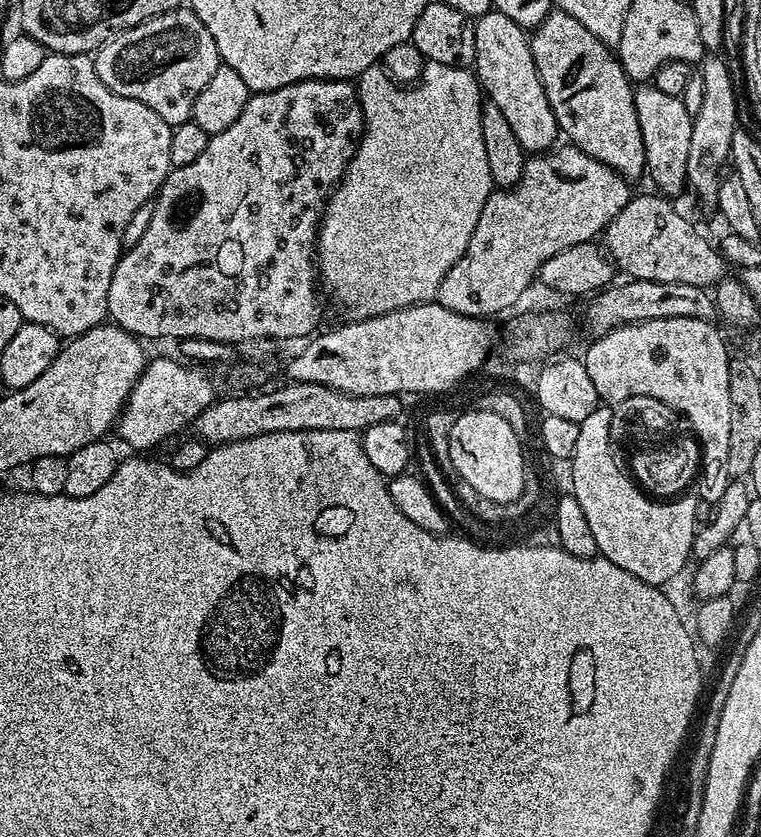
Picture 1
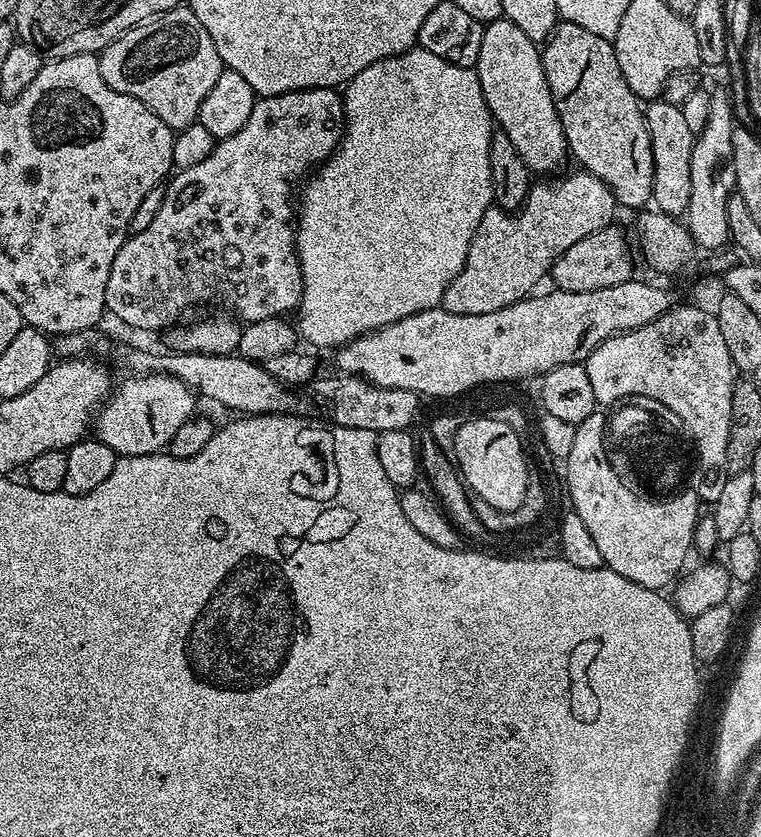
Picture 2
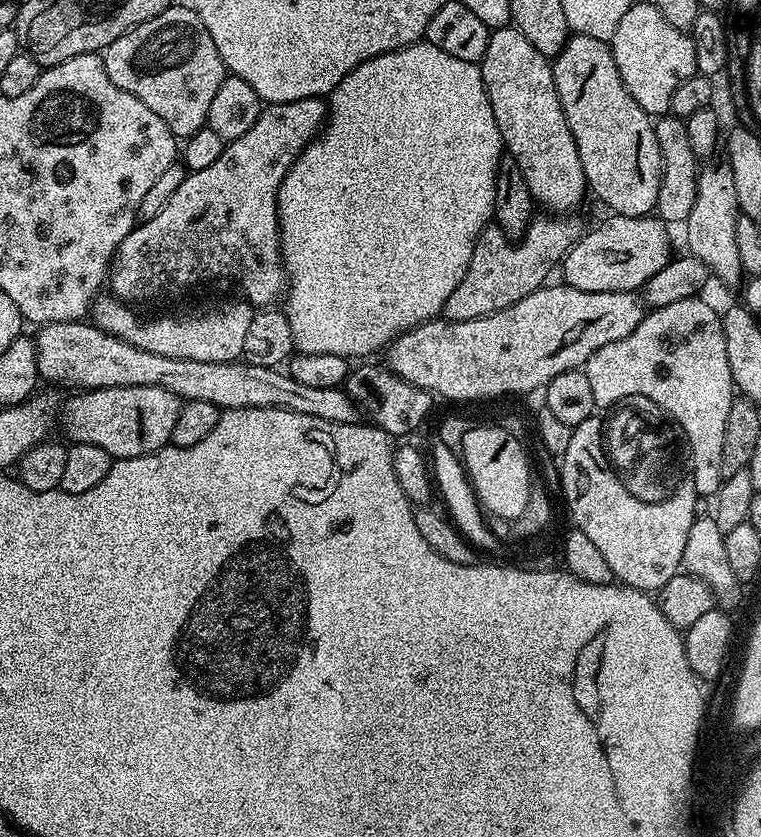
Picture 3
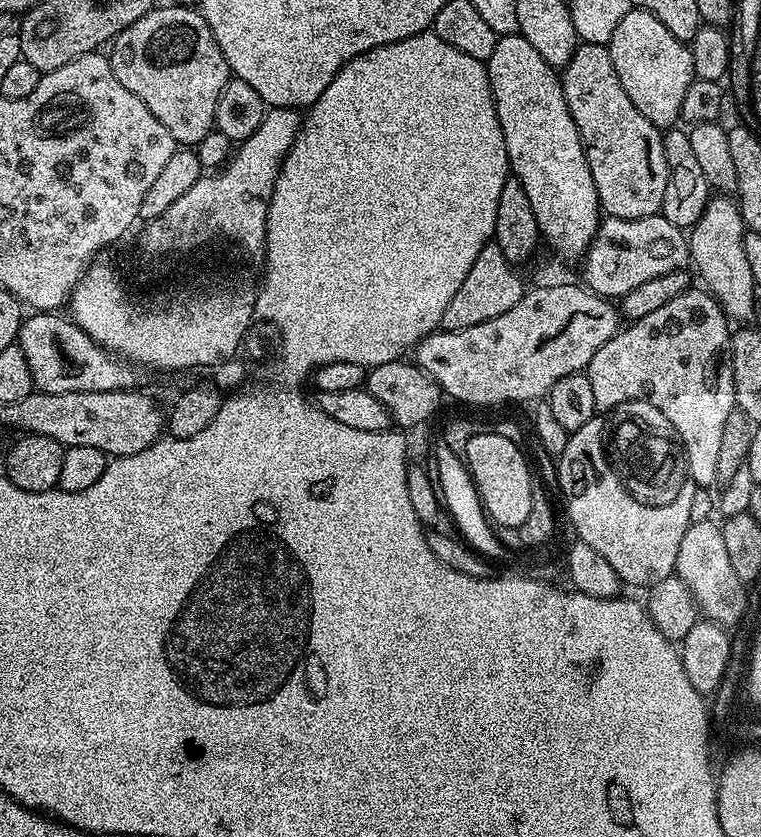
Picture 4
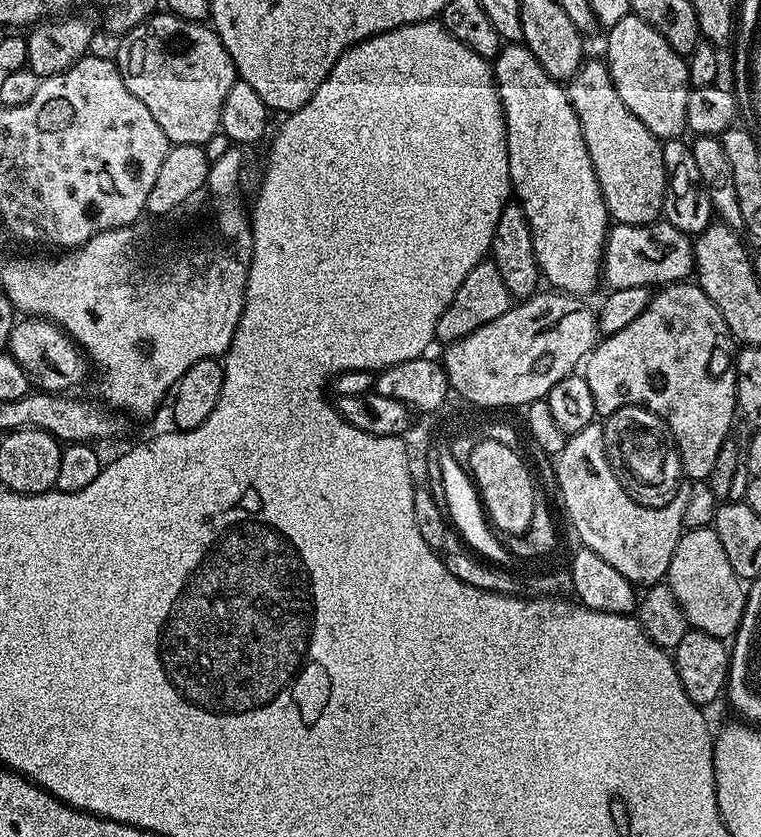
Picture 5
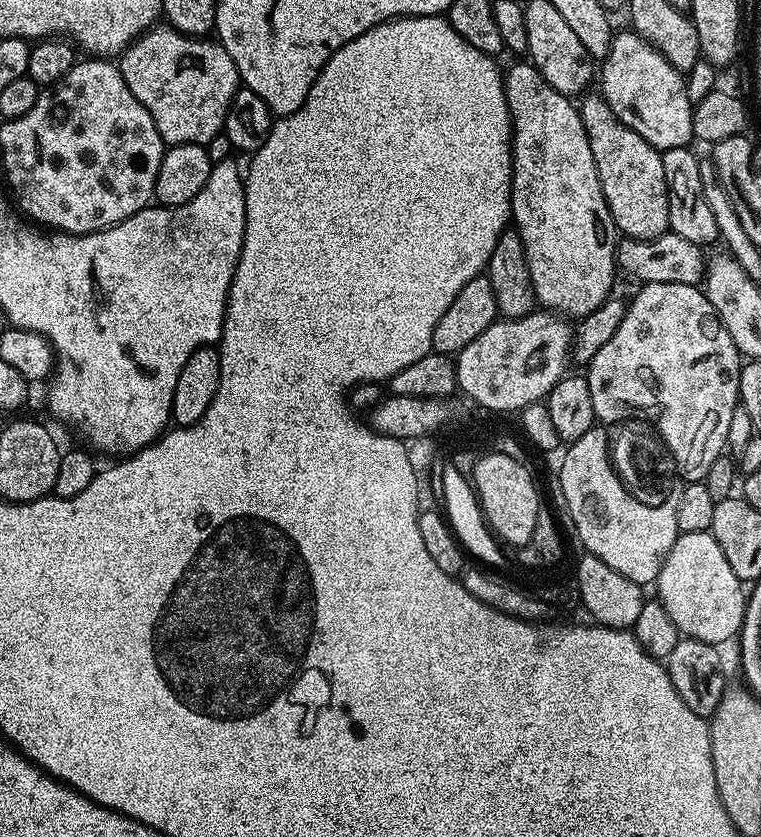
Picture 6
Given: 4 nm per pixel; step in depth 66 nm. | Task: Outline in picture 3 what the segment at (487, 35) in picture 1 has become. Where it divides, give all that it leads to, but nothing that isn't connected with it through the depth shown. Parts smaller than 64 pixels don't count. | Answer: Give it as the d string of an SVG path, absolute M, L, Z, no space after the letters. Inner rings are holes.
M509 26L497 28L489 35L486 54L479 66L507 155L518 162L518 170L522 170L522 178L526 178L526 186L530 186L533 201L552 214L576 210L572 208L583 202L589 186L574 134L570 134L566 114L562 114L562 102L558 102L549 57L534 50L526 34Z

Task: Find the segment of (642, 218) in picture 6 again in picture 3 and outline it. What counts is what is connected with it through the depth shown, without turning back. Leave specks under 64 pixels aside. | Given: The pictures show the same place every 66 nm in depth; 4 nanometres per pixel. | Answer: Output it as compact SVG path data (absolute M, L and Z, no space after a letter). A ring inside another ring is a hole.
M569 35L562 50L551 61L554 86L558 90L558 102L562 102L562 114L566 114L566 126L574 134L578 146L578 158L582 158L582 170L591 195L596 195L617 216L646 216L655 209L662 178L662 154L658 150L658 138L653 117L648 116L630 98L630 90L618 74L614 54L609 41L589 36Z

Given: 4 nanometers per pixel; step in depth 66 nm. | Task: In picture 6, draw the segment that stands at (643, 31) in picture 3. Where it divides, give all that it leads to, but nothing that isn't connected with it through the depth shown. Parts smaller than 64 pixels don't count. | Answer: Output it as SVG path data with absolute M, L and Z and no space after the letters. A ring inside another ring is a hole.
M617 31L612 45L598 68L599 95L614 114L634 134L646 138L661 153L671 148L687 148L693 143L692 110L694 101L688 97L685 73L679 72L646 38L637 32Z

